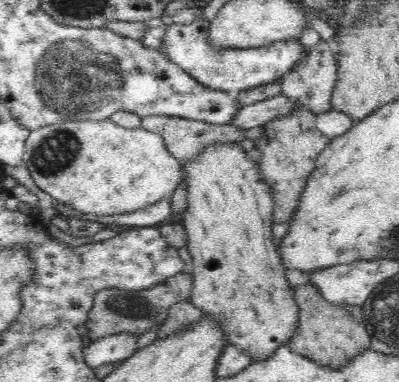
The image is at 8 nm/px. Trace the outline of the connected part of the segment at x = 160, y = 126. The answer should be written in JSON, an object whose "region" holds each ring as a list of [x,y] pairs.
{"region":[[[143,116],[141,117],[141,127],[150,132],[156,132],[164,139],[164,144],[168,152],[181,162],[194,158],[202,154],[202,150],[210,144],[220,144],[220,142],[234,143],[244,140],[246,130],[236,128],[231,123],[228,124],[210,124],[201,120],[188,120],[177,116]]]}

